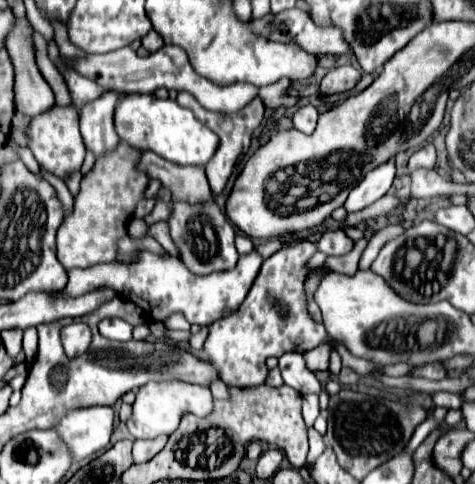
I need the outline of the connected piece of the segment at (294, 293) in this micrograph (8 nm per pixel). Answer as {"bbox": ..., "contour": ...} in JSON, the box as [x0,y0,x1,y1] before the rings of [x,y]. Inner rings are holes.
{"bbox":[203,240,397,388],"contour":[[[301,240],[297,244],[285,244],[279,252],[275,252],[263,262],[241,308],[231,316],[213,322],[213,326],[209,328],[209,336],[205,340],[203,350],[207,352],[207,360],[217,368],[219,378],[227,386],[249,388],[263,384],[267,376],[265,360],[269,356],[283,356],[287,352],[307,352],[313,350],[317,344],[333,344],[343,358],[343,366],[363,376],[371,370],[379,370],[389,376],[397,374],[393,366],[379,366],[371,360],[353,356],[351,352],[347,352],[345,346],[339,346],[331,336],[327,336],[323,324],[317,324],[307,316],[303,280],[309,276],[309,270],[305,268],[305,262],[315,252],[315,244],[307,240]]]}

